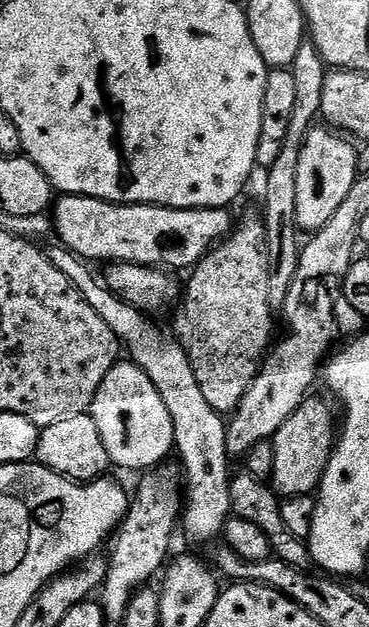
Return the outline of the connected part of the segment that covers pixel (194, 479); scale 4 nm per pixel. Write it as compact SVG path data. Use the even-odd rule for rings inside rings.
M61 245L47 248L49 262L58 271L68 276L85 301L100 319L112 328L115 338L128 351L129 360L138 365L160 394L164 407L168 408L173 421L173 437L177 457L180 457L180 469L184 484L184 508L180 527L188 542L204 545L221 536L223 527L232 513L231 485L232 458L226 447L227 422L225 418L209 406L201 394L200 385L193 374L189 352L170 341L144 314L134 305L128 304L117 294L111 292L105 284L96 281L91 269L81 258Z

